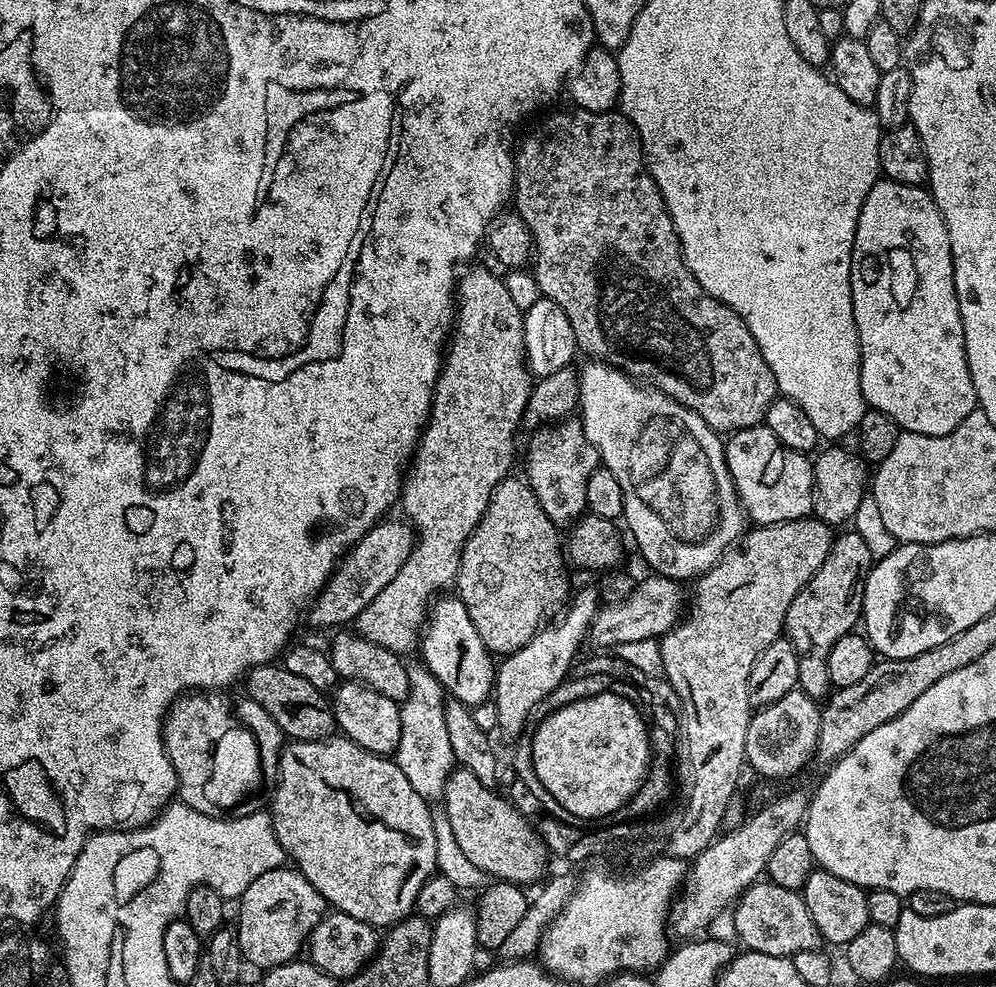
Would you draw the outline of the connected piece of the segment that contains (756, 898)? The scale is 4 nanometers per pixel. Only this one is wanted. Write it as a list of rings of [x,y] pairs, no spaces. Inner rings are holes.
[[[771,882],[751,884],[735,901],[732,916],[736,926],[736,940],[753,952],[791,958],[802,950],[814,950],[822,944],[818,926],[814,926],[814,918],[810,918],[806,910],[803,895]]]

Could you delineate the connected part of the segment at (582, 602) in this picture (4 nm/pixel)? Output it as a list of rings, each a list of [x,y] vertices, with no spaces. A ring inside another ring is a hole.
[[[584,588],[571,597],[568,609],[561,620],[553,619],[545,623],[539,632],[522,646],[522,650],[507,653],[504,661],[499,661],[496,669],[496,686],[494,703],[498,710],[497,729],[508,736],[516,736],[528,724],[532,711],[557,691],[557,688],[567,680],[572,671],[572,663],[580,652],[580,643],[591,633],[592,623],[598,611],[597,589]],[[572,604],[572,605],[571,605]],[[556,620],[556,621],[555,621]],[[553,623],[553,624],[552,624]]]

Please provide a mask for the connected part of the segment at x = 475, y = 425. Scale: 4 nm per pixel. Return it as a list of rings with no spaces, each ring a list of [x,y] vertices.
[[[469,267],[467,269],[469,272],[465,276],[463,273],[458,280],[458,303],[456,305],[454,327],[450,333],[444,359],[440,365],[436,388],[432,392],[432,409],[428,411],[428,422],[424,425],[424,431],[420,433],[420,442],[416,446],[416,451],[412,454],[410,467],[402,480],[402,504],[404,500],[405,512],[403,515],[410,521],[416,533],[416,546],[412,549],[410,558],[406,558],[406,566],[402,566],[402,570],[398,570],[397,576],[383,588],[382,594],[378,594],[378,598],[374,598],[374,602],[370,602],[370,606],[366,606],[366,610],[362,610],[362,614],[358,614],[354,621],[355,631],[359,632],[361,636],[370,638],[370,642],[378,642],[378,646],[386,646],[386,650],[401,654],[407,654],[407,652],[415,653],[417,651],[426,617],[434,601],[455,585],[464,544],[478,526],[478,522],[484,517],[484,512],[487,510],[488,503],[492,497],[492,491],[501,482],[509,479],[511,472],[508,471],[512,468],[512,455],[516,452],[516,431],[522,428],[524,411],[528,405],[528,399],[532,393],[532,385],[534,383],[534,377],[528,371],[524,350],[524,312],[514,304],[505,281],[500,276],[499,278],[496,277],[488,268],[471,268]]]

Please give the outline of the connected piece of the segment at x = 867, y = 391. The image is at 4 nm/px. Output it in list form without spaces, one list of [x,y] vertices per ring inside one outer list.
[[[881,178],[866,194],[866,202],[862,202],[862,210],[858,214],[858,226],[854,234],[854,250],[852,251],[852,273],[850,274],[850,290],[852,291],[852,305],[854,306],[854,322],[860,339],[860,381],[864,403],[871,411],[881,412],[905,432],[926,434],[927,436],[941,436],[950,434],[966,414],[977,411],[974,382],[970,378],[966,346],[964,345],[964,327],[962,314],[958,306],[958,294],[954,286],[954,266],[952,265],[952,251],[950,250],[950,234],[946,234],[946,222],[932,200],[932,193],[927,187],[915,184],[903,184],[887,178]]]

